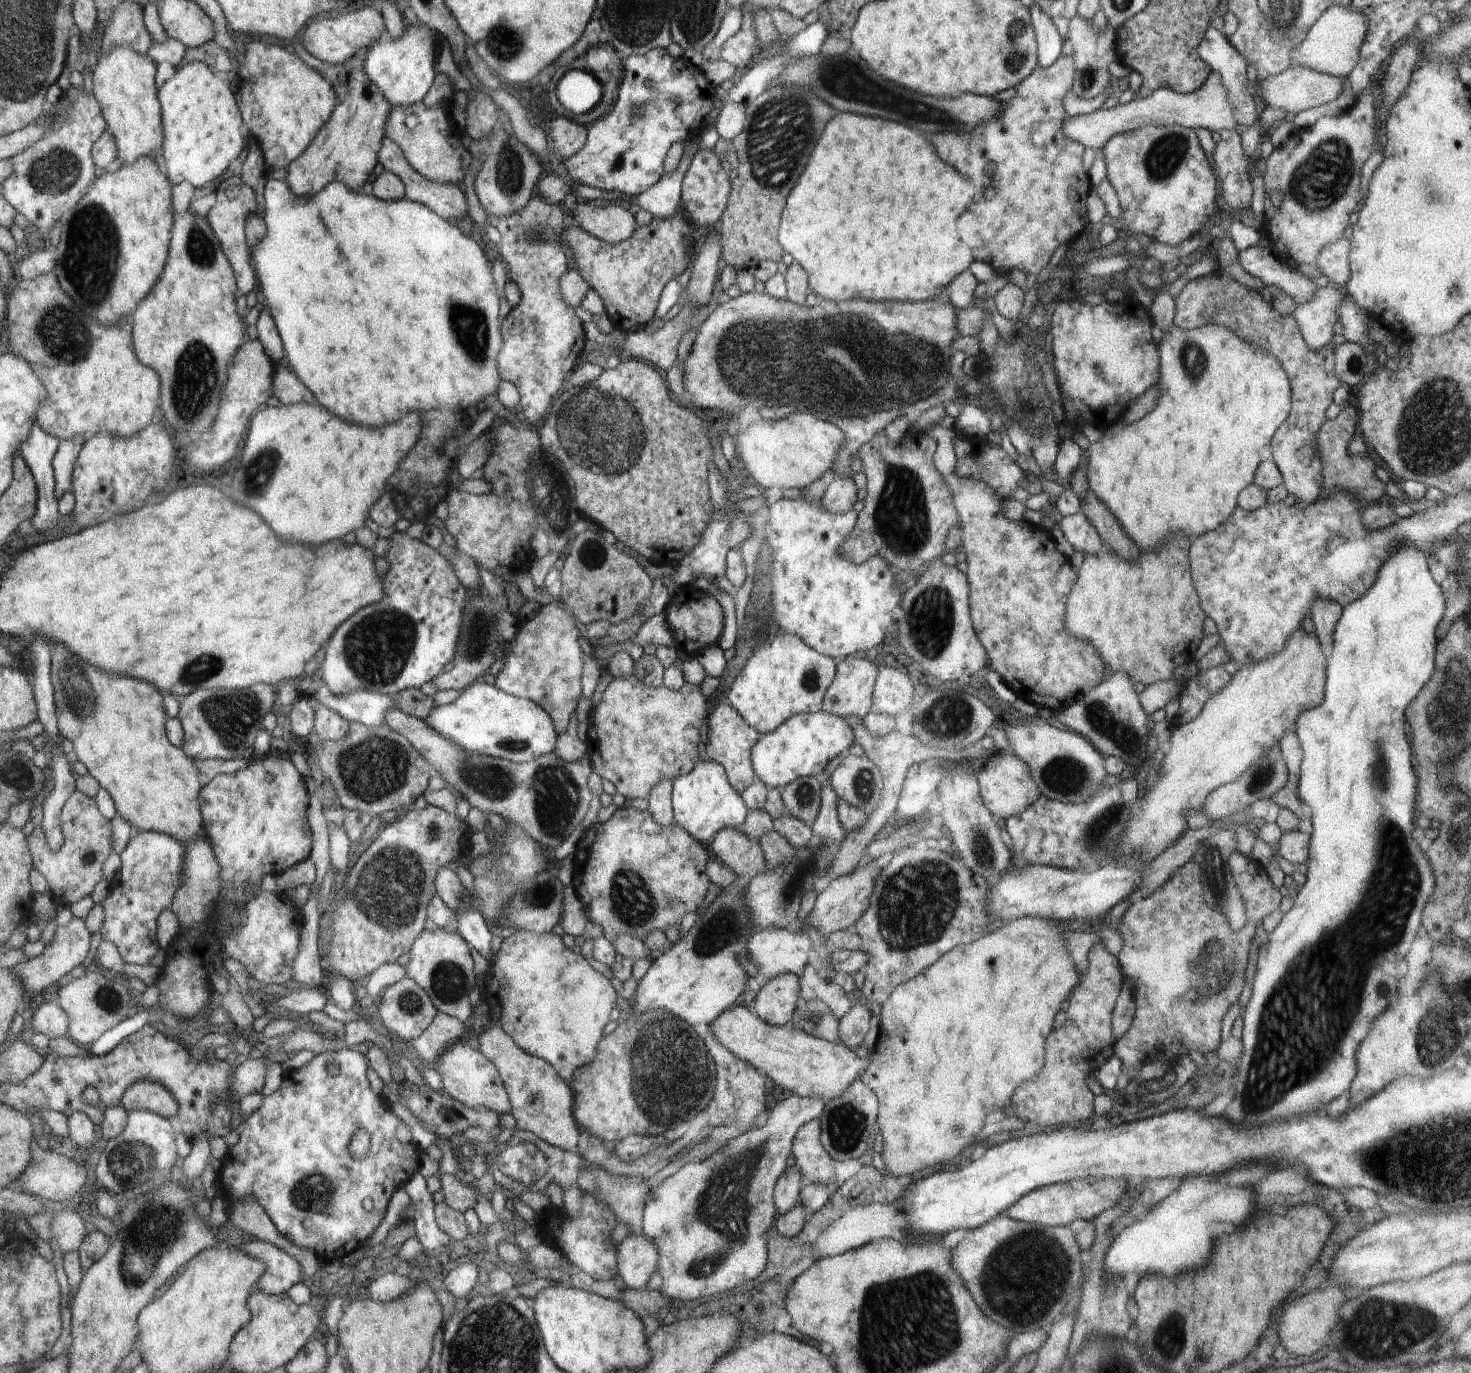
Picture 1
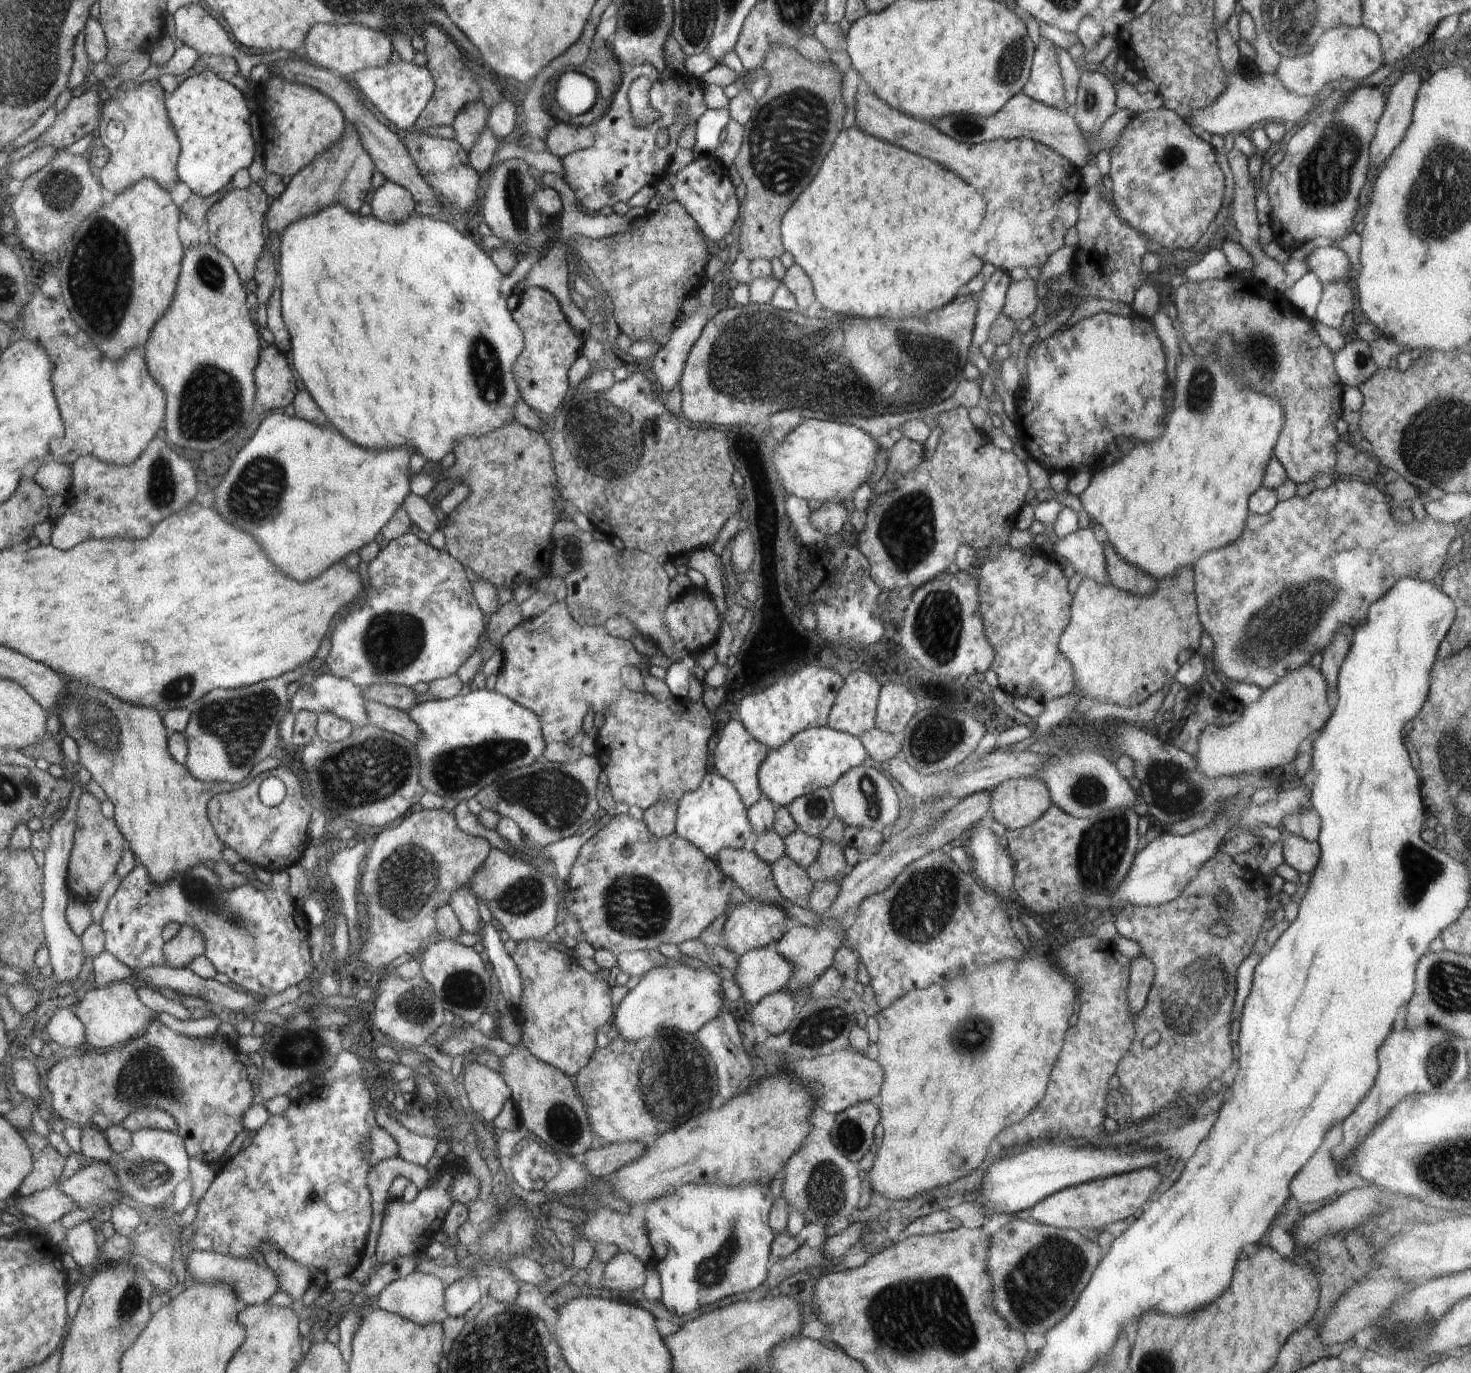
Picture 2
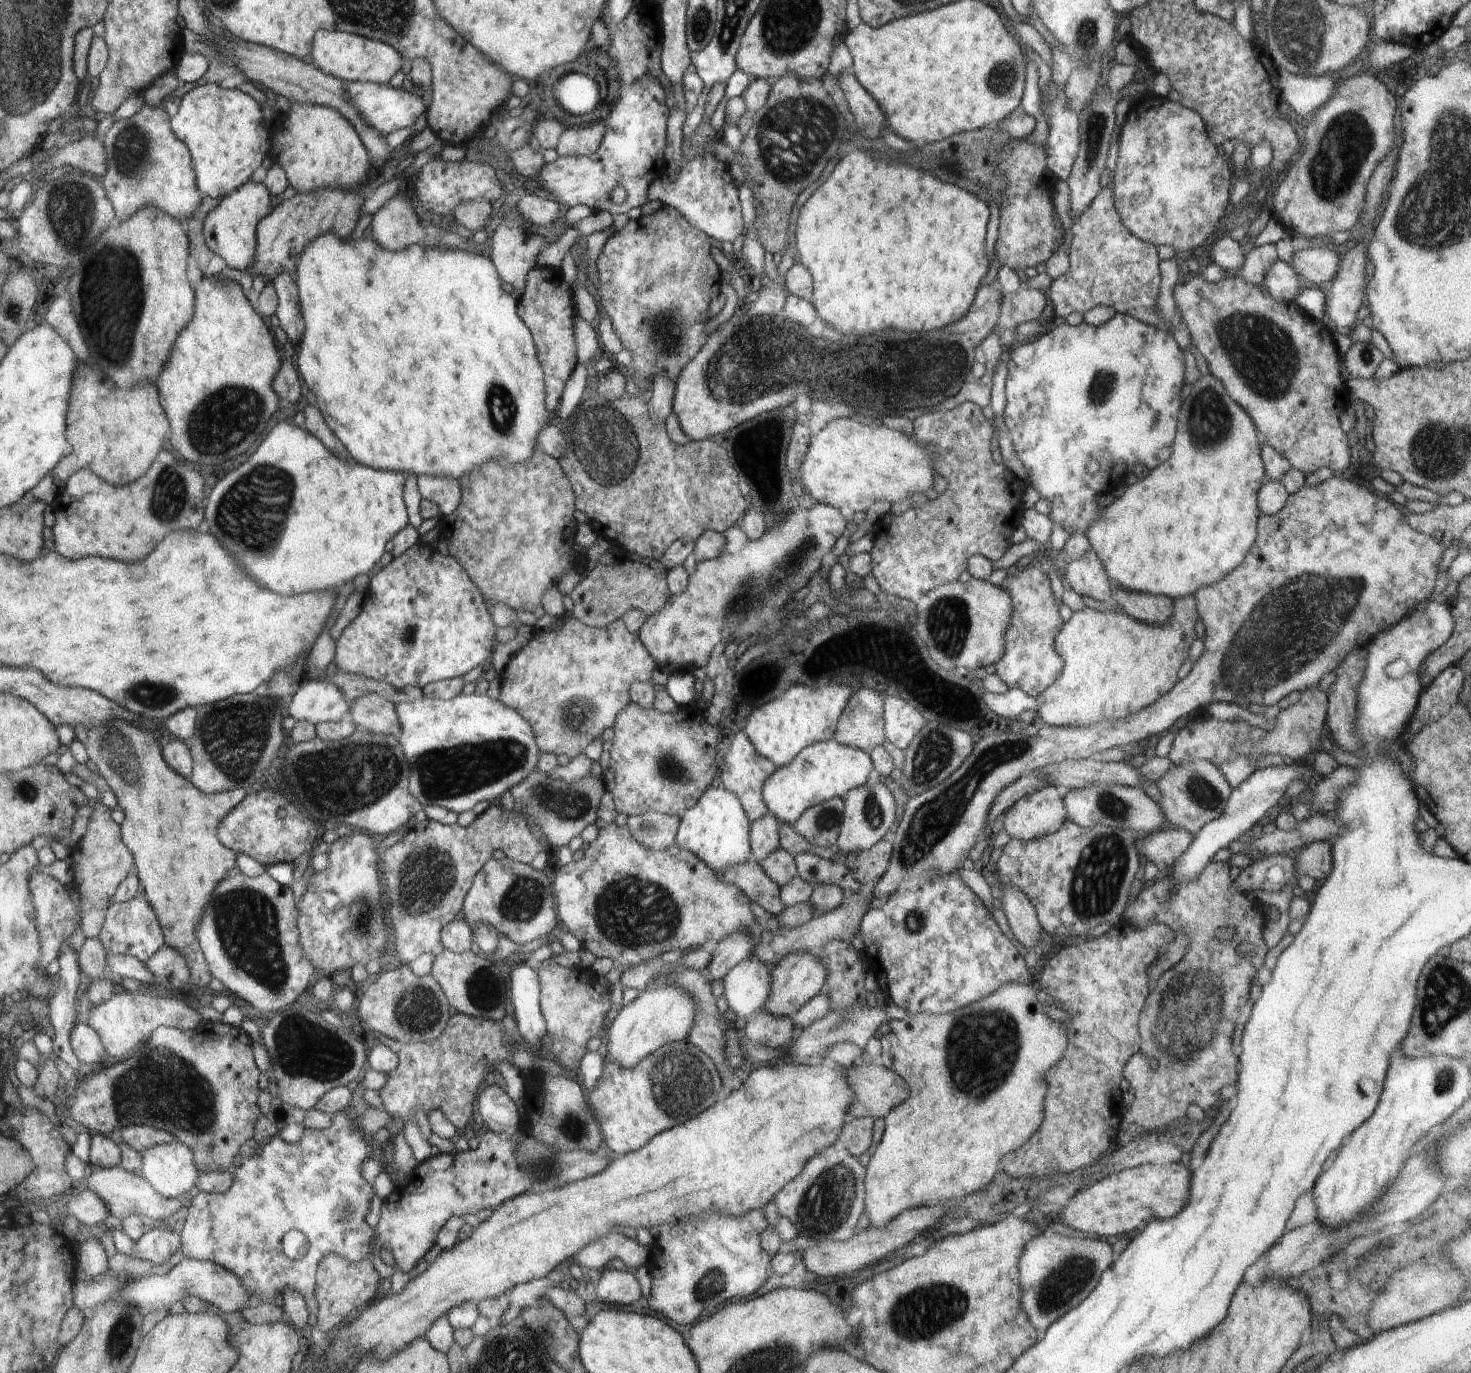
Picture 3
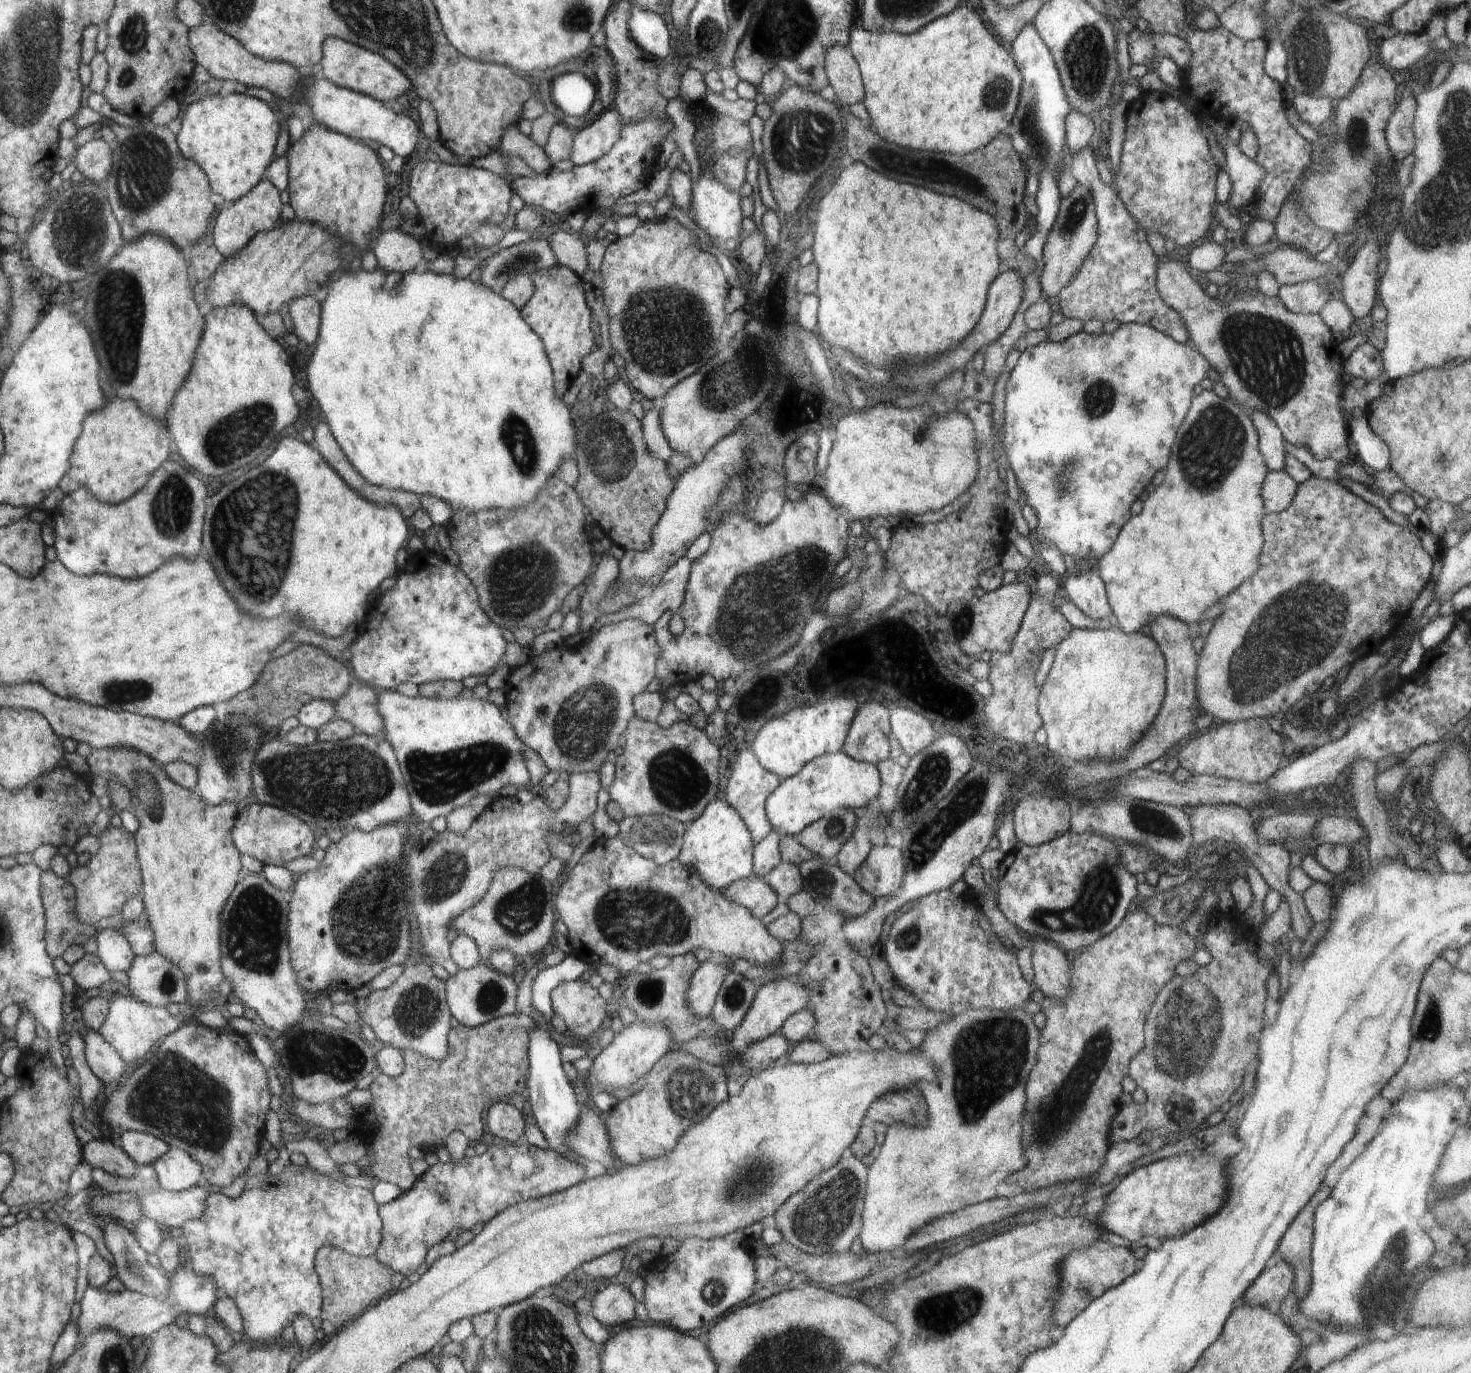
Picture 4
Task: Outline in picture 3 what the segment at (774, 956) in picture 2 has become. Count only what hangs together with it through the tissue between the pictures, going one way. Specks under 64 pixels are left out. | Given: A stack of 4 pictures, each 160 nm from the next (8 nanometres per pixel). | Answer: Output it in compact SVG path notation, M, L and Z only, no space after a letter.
M748 957L726 974L724 993L732 1017L752 1018L767 1003L772 990L772 966Z

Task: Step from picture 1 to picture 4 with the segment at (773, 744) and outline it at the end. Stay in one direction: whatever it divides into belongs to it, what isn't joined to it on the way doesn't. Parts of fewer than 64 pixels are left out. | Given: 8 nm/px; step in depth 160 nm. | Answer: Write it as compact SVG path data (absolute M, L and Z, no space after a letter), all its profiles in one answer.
M826 752L810 760L798 774L781 780L779 788L768 796L767 818L780 834L796 837L836 808L863 812L878 798L882 782L876 765L853 760L843 752Z

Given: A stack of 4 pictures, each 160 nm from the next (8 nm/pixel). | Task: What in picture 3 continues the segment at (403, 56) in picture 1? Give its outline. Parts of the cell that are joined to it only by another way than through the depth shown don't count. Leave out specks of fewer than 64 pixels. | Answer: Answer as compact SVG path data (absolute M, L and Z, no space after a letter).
M344 81L344 88L346 88L354 108L360 112L360 116L364 120L368 120L368 124L372 124L372 128L376 128L384 137L387 137L390 132L395 130L412 128L416 118L422 112L426 112L426 102L422 104L424 96L420 92L408 92L402 90L402 87L392 88L392 86L386 84L363 81Z

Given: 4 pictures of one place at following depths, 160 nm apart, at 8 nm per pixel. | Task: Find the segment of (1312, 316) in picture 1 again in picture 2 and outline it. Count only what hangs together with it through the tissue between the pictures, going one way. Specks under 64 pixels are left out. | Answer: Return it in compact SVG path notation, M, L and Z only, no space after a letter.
M1351 278L1331 282L1323 287L1313 322L1342 330L1344 316L1351 309L1356 309L1356 293Z

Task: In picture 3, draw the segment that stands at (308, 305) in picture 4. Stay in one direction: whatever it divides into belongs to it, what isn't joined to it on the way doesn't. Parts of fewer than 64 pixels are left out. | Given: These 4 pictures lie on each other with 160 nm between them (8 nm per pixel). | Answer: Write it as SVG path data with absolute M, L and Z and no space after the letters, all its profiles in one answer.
M280 272L272 278L272 283L277 294L275 315L288 340L292 340L292 344L298 346L304 332L304 318L298 304L298 290L294 276L288 272Z

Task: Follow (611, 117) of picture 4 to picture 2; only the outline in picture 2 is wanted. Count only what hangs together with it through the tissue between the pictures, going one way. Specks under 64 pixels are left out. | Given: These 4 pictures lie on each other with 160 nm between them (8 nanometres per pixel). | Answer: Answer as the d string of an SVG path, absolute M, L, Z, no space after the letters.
M558 122L547 136L546 146L554 156L563 159L566 155L592 147L595 144L596 129L595 123L570 126L568 123Z

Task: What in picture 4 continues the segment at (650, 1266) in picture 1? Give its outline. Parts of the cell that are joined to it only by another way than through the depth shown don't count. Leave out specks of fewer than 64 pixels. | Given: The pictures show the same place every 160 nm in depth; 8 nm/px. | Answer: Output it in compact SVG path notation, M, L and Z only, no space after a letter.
M607 1282L592 1300L592 1314L604 1327L622 1326L635 1317L636 1300L622 1284Z

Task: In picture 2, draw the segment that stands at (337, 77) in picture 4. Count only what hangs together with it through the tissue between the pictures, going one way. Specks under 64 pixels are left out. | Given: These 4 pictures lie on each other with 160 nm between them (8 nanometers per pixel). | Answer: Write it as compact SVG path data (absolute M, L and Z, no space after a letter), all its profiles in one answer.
M316 24L311 32L312 36L308 36L308 44L305 44L308 58L314 65L334 71L347 79L368 67L386 67L392 56L392 44L384 31L370 30L360 24Z

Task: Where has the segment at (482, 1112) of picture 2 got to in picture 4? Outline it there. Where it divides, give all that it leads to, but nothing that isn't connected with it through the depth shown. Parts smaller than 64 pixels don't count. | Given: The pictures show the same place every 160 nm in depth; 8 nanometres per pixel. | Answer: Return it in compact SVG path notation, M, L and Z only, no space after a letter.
M506 1100L493 1103L488 1112L488 1131L496 1138L516 1142L520 1136L524 1136L522 1114Z

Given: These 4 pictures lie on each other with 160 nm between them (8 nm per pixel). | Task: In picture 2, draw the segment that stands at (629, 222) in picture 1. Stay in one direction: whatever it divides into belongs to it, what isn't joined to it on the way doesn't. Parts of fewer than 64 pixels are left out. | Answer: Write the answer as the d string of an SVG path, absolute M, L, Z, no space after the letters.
M536 171L538 188L542 189L554 189L561 198L563 209L558 217L555 219L557 224L556 234L557 237L563 241L567 241L569 237L582 235L591 239L603 239L612 236L616 233L624 232L629 227L629 222L632 219L643 217L647 214L647 207L634 207L625 216L620 216L614 212L612 216L604 216L602 213L588 212L581 204L577 201L574 191L568 186L567 182L561 175L556 173L549 173L543 171Z

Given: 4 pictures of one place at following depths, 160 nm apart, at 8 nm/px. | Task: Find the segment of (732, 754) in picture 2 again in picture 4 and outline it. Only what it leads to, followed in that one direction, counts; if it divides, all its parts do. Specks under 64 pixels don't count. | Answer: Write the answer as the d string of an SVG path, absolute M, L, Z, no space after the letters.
M751 748L740 750L732 768L732 774L727 779L728 784L723 792L724 801L742 816L742 820L744 820L750 834L752 834L753 845L755 846L758 842L762 842L774 827L767 818L766 805L768 796L771 796L772 792L779 788L781 780L774 772L770 772L770 770L760 765Z

